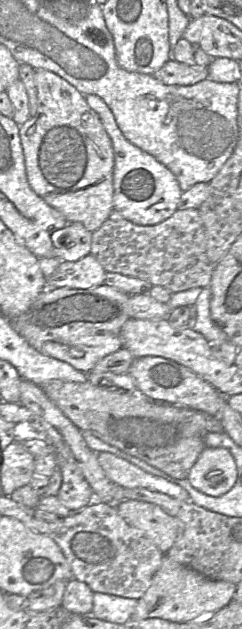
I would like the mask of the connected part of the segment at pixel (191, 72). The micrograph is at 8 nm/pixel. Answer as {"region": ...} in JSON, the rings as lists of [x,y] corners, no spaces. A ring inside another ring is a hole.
{"region":[[[172,57],[153,75],[165,85],[193,85],[208,77],[208,66],[189,66]]]}

